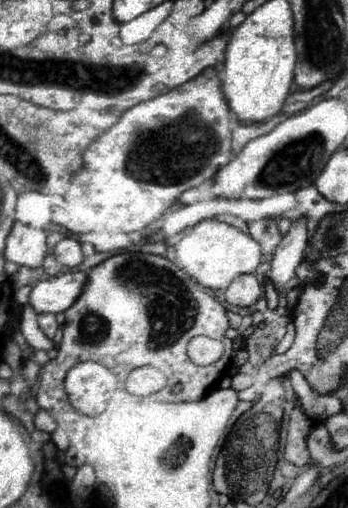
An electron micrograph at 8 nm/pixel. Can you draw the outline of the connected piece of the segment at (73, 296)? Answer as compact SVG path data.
M69 271L39 281L29 295L29 303L37 313L63 313L77 301L85 281L85 271Z

